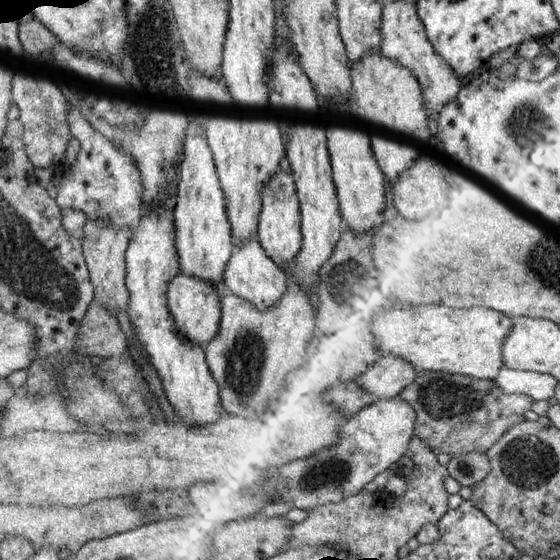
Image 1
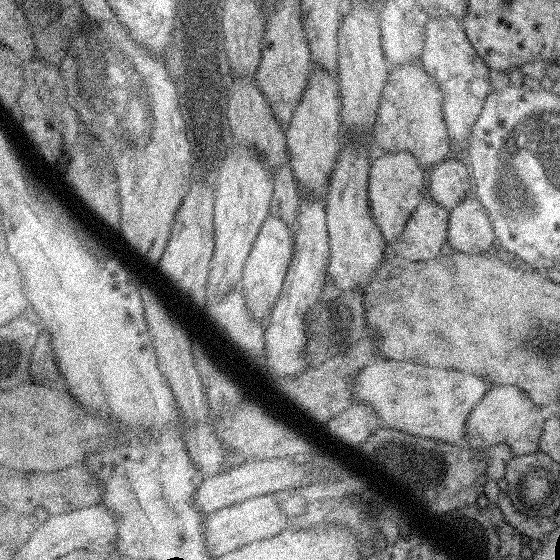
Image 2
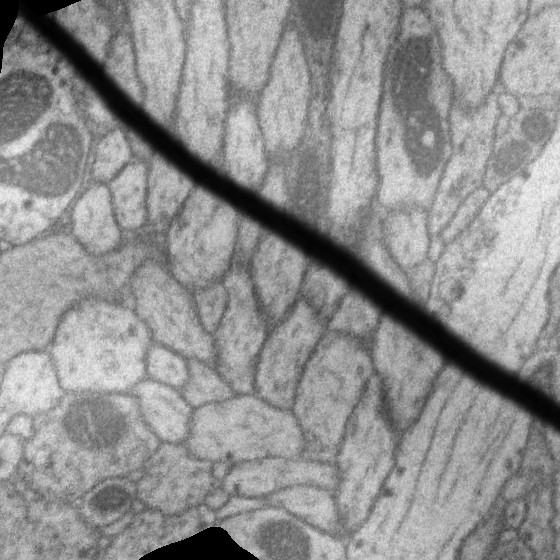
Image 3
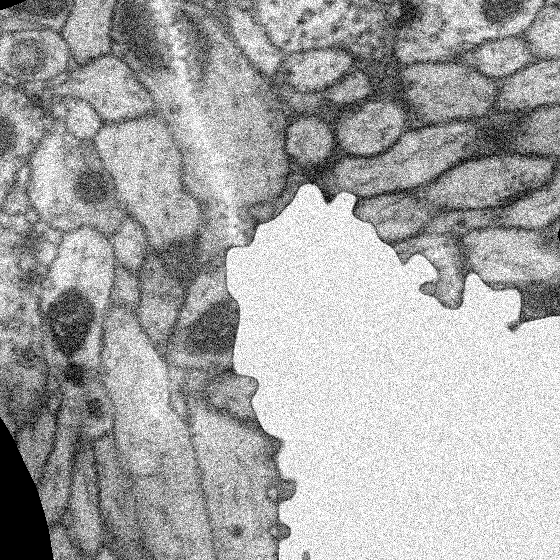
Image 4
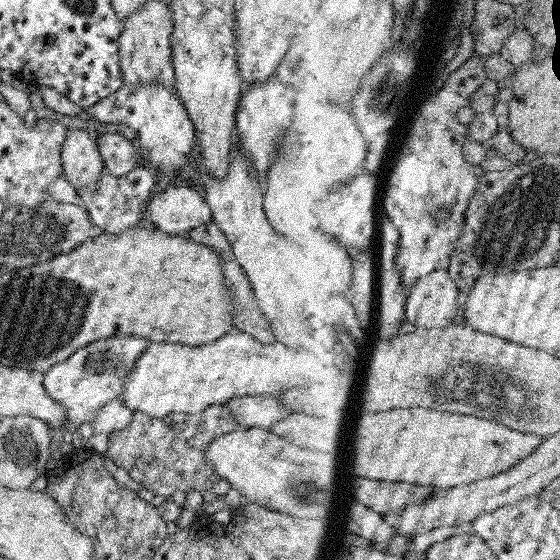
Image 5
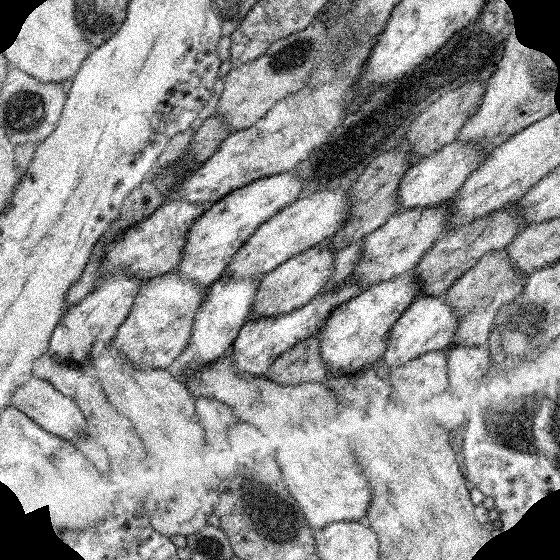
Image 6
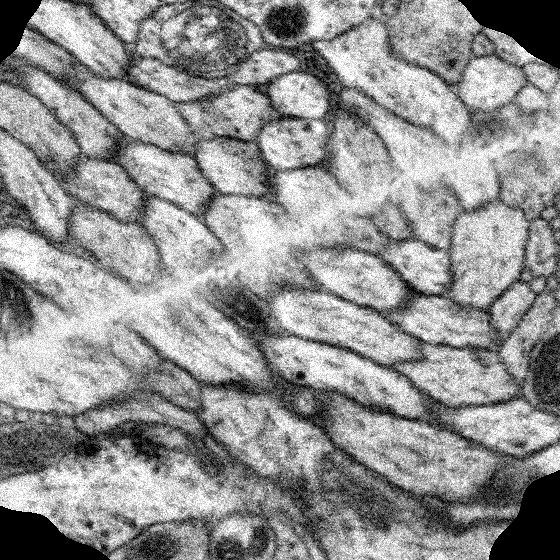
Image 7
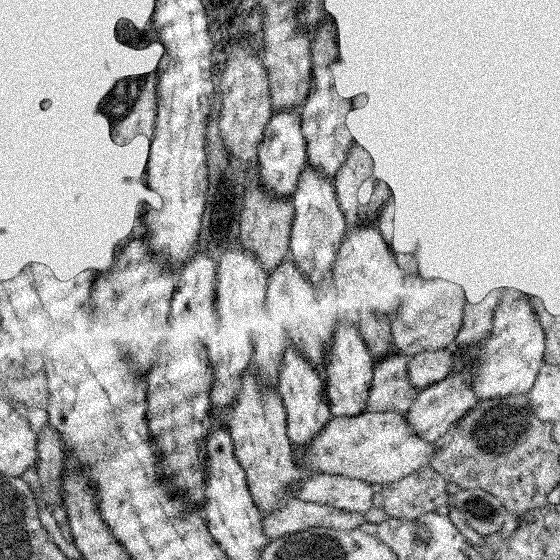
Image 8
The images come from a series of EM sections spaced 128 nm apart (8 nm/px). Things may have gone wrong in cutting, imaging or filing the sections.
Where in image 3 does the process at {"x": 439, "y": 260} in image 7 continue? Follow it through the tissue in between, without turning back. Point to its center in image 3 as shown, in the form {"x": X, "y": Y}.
{"x": 238, "y": 335}

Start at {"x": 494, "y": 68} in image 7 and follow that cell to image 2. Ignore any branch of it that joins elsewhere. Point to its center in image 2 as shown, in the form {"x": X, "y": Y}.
{"x": 505, "y": 415}

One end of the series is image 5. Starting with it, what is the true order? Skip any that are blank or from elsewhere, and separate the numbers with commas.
5, 4, 1, 2, 6, 3, 8, 7

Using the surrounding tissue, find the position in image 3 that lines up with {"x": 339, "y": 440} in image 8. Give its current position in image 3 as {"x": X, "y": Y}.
{"x": 245, "y": 425}

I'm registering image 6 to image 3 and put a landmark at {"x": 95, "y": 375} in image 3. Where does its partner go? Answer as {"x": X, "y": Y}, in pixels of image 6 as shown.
{"x": 321, "y": 501}

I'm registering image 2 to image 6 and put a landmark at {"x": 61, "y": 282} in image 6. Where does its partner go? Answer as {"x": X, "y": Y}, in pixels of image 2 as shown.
{"x": 174, "y": 423}

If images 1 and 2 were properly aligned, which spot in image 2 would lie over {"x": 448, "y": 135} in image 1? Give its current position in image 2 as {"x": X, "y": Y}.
{"x": 472, "y": 141}

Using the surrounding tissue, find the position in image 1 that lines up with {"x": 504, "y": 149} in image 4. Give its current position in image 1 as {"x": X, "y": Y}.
{"x": 309, "y": 57}

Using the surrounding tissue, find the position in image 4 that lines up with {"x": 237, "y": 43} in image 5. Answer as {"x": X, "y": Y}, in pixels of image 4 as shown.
{"x": 490, "y": 164}

